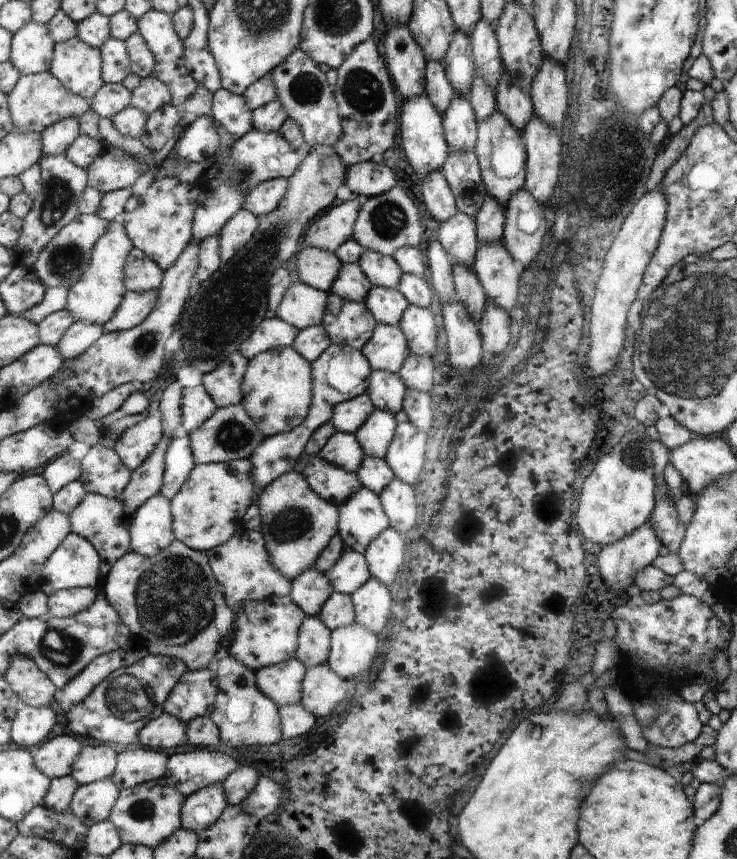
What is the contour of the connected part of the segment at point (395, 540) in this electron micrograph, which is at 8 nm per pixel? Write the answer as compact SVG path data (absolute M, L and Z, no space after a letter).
M392 526L374 539L364 553L372 578L390 587L404 561L404 535Z

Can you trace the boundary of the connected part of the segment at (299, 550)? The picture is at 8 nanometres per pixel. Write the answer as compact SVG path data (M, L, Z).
M300 472L282 474L265 487L256 500L262 516L261 534L265 550L275 570L292 582L315 566L320 554L340 530L338 512L333 502L326 502L310 489L308 479Z

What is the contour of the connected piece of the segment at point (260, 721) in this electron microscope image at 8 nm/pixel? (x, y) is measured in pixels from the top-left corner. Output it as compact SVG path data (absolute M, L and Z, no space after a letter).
M223 655L217 662L221 691L217 697L217 708L211 717L220 728L223 740L230 746L264 746L276 744L282 736L280 709L257 685L256 672L247 668L233 655Z

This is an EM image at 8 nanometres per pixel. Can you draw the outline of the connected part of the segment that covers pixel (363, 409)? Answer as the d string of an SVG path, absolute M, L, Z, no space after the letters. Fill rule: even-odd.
M364 393L356 399L338 404L333 412L331 424L335 427L335 431L355 434L368 422L374 410L371 398Z

